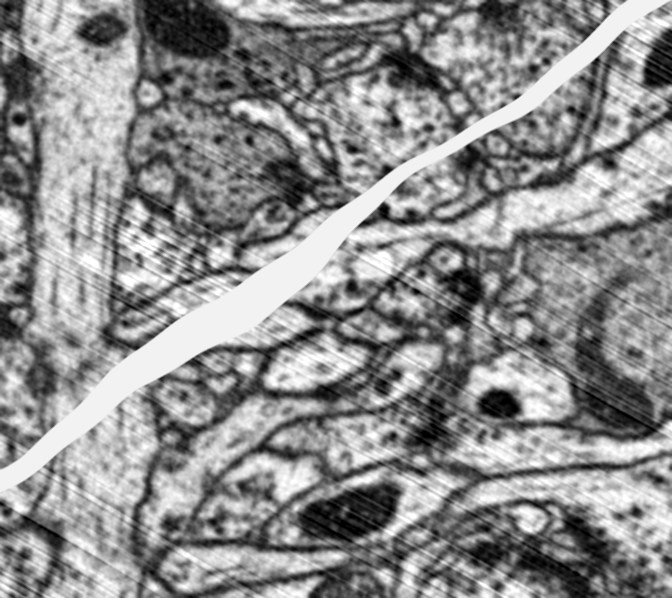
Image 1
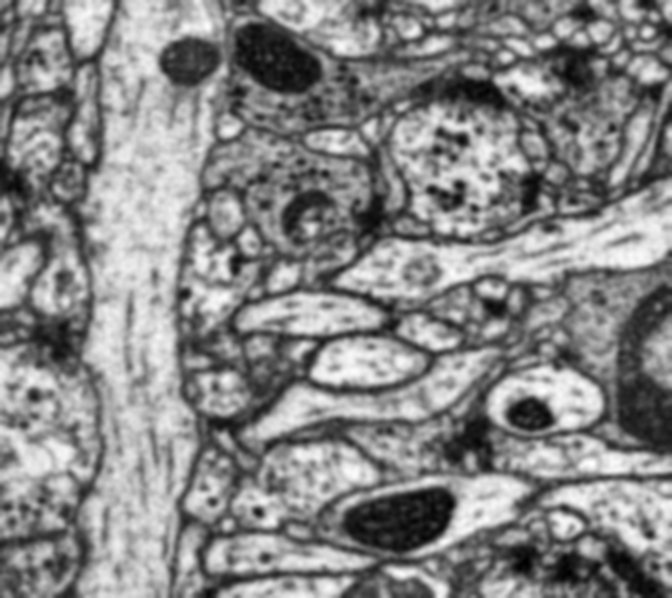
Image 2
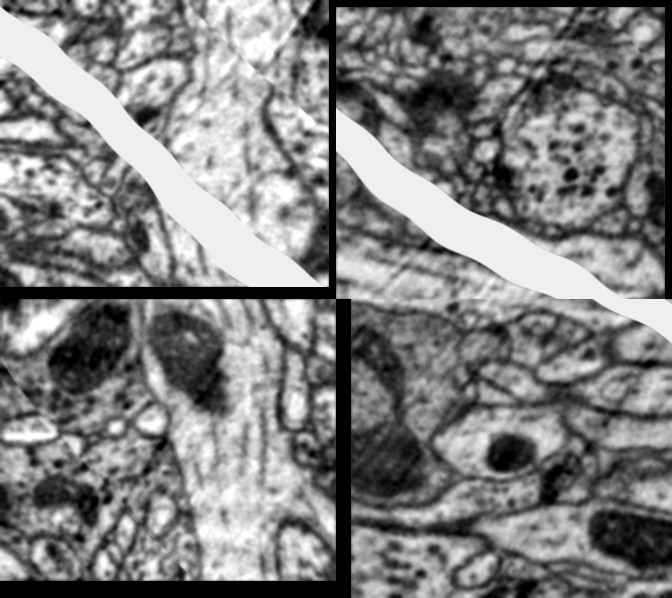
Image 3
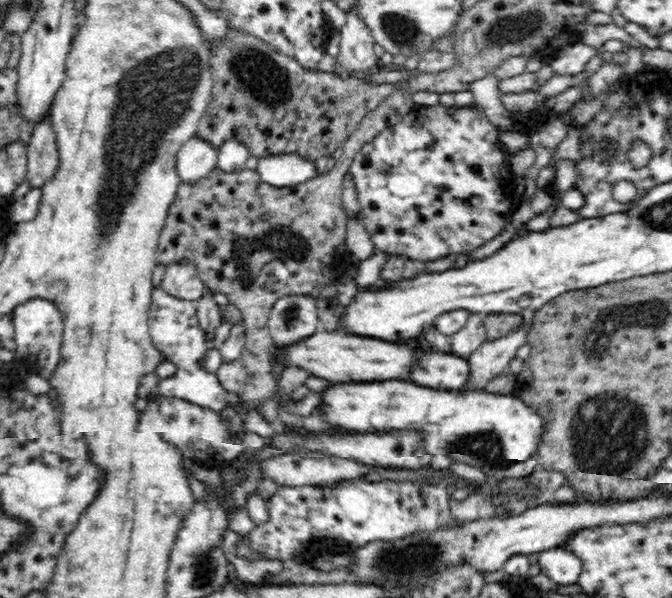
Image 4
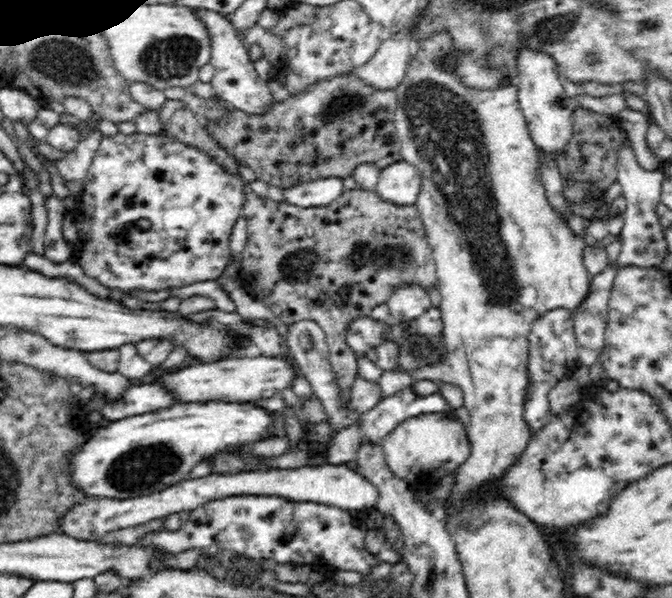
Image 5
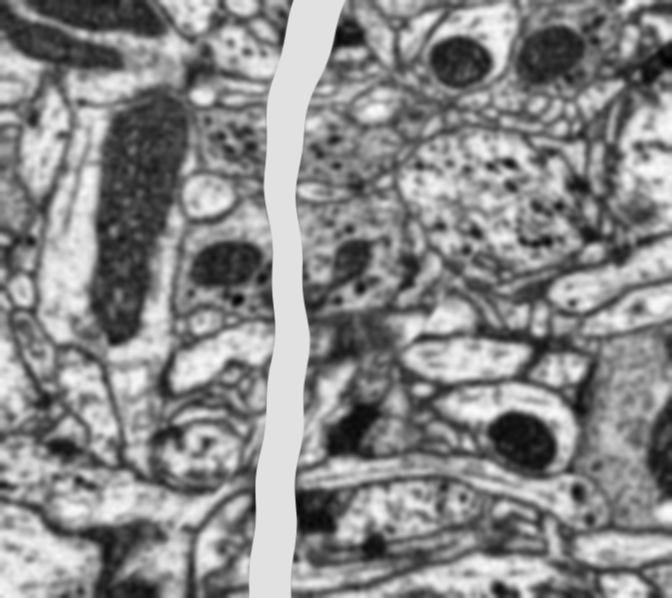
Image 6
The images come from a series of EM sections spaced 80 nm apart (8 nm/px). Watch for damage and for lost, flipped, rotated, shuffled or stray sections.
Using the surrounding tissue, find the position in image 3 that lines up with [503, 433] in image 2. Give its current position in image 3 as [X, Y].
[532, 467]

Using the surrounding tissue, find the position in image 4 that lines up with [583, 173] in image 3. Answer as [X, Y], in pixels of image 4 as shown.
[412, 205]

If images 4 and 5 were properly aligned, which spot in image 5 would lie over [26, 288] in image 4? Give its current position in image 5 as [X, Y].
[565, 295]

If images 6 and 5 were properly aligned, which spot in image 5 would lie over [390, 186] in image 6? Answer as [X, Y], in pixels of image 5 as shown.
[253, 199]

